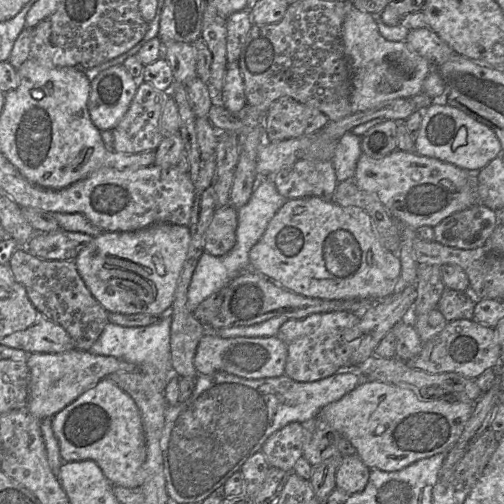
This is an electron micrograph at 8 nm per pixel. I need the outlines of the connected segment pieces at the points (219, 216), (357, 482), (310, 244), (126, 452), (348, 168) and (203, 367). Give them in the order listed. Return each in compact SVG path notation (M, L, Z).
M230 204L218 207L206 231L205 251L213 256L230 252L236 244L237 228L237 209Z
M357 454L342 457L335 475L335 488L343 490L349 496L363 490L370 470Z
M319 197L287 200L251 249L250 267L291 292L325 300L360 298L377 302L401 285L400 258L382 245L369 215L361 208L342 207Z
M109 378L100 380L52 418L63 462L92 460L114 485L134 488L145 479L145 435L138 406Z
M351 131L338 140L332 159L338 182L354 179L356 164L362 154L361 138Z
M207 331L197 346L194 366L197 374L222 371L242 378L260 379L283 375L286 359L287 347L276 336L222 338Z

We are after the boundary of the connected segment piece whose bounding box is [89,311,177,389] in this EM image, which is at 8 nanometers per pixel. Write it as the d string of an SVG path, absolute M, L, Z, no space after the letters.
M169 313L160 317L160 320L152 325L144 327L128 327L109 322L100 337L92 345L89 351L96 355L112 356L134 364L139 371L152 377L161 389L165 386L173 374L171 365L171 337L172 318Z

